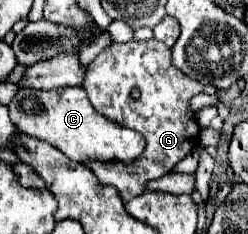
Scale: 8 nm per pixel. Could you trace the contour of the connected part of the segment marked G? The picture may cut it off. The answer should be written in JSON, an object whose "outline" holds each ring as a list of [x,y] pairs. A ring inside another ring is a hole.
{"outline":[[[130,40],[126,44],[112,44],[104,52],[100,52],[86,70],[84,90],[88,92],[88,98],[92,106],[104,114],[106,118],[114,120],[120,126],[128,126],[136,132],[140,132],[146,138],[146,150],[142,158],[138,158],[132,164],[112,162],[86,162],[86,166],[92,168],[96,178],[104,186],[114,186],[122,200],[128,202],[136,194],[144,192],[144,186],[148,180],[160,178],[198,146],[200,128],[196,122],[196,116],[192,114],[188,102],[198,92],[214,94],[214,86],[204,86],[194,78],[188,78],[180,70],[176,70],[170,62],[170,48],[164,42],[158,40]],[[132,88],[140,90],[140,98],[134,100],[130,96]]]}

